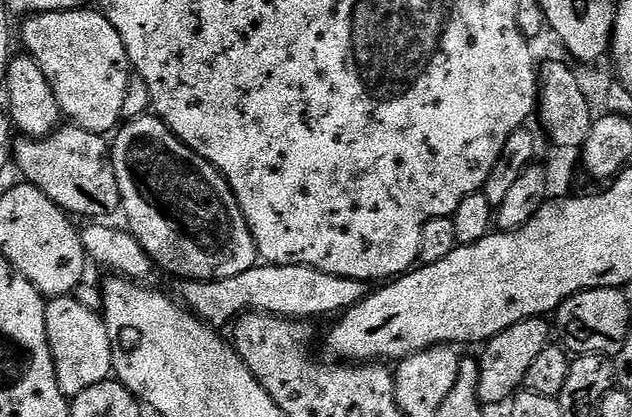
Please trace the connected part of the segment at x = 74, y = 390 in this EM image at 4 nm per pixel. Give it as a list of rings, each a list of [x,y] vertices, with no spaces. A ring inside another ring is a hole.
[[[72,296],[52,298],[47,302],[45,332],[57,372],[57,384],[68,400],[85,392],[85,388],[93,388],[93,384],[101,384],[112,377],[113,352],[100,311],[85,308]]]

